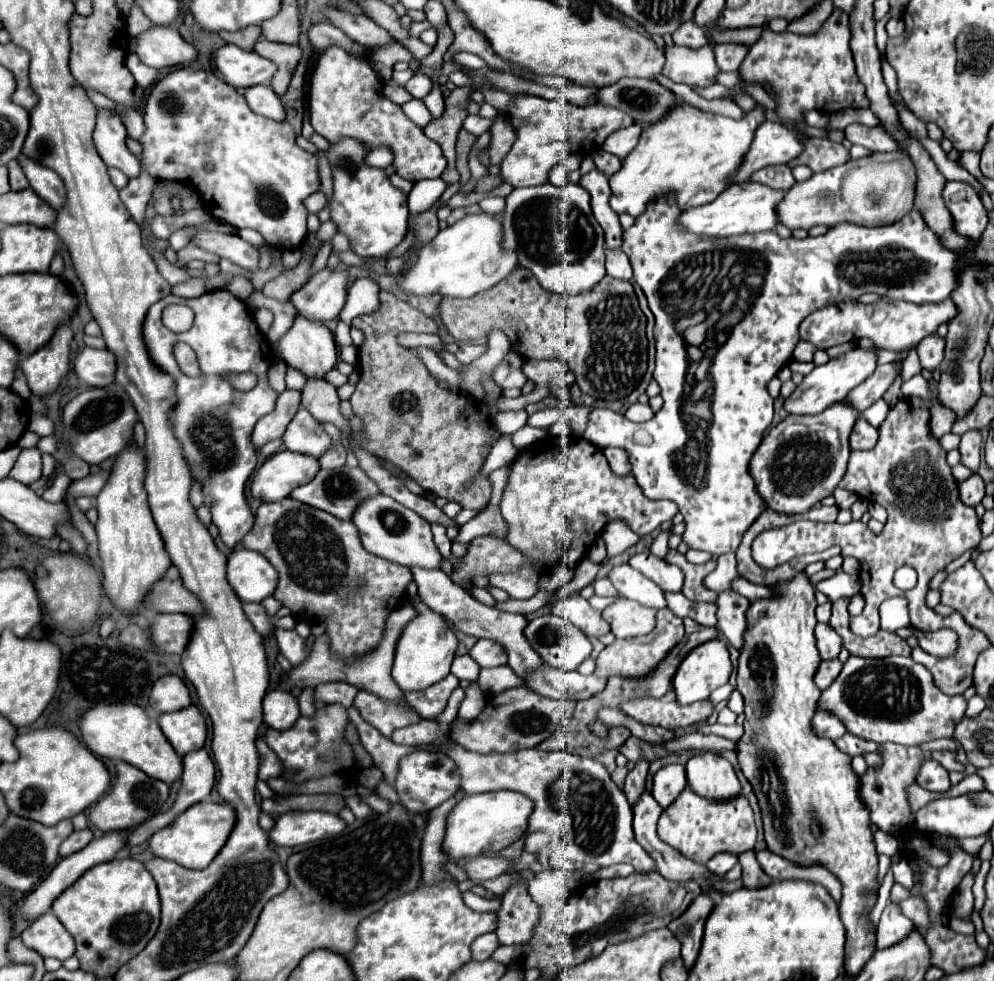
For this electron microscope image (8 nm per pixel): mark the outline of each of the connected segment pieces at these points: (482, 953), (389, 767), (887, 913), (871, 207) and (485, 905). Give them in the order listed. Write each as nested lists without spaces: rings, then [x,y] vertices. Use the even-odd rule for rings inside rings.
[[[492,933],[482,935],[482,937],[478,937],[478,939],[472,943],[472,957],[474,957],[476,961],[486,961],[486,959],[496,951],[496,947],[498,947],[496,935],[492,935]]]
[[[354,707],[348,709],[348,717],[350,721],[356,725],[358,733],[360,733],[360,741],[366,747],[366,751],[372,755],[374,765],[382,771],[384,775],[384,783],[388,783],[390,787],[394,787],[394,779],[398,775],[398,763],[404,755],[410,755],[414,751],[420,751],[418,747],[404,747],[404,745],[396,745],[388,739],[384,739],[372,725],[368,725]]]
[[[888,903],[876,931],[876,949],[886,949],[900,943],[912,933],[912,929],[914,929],[914,923],[900,913],[898,905]]]
[[[894,151],[894,153],[874,153],[870,157],[862,157],[856,161],[848,161],[846,165],[840,167],[832,167],[828,171],[822,173],[814,173],[810,179],[796,183],[786,195],[784,199],[776,205],[776,221],[778,225],[786,225],[788,229],[812,229],[814,225],[836,225],[842,221],[852,221],[852,223],[862,223],[862,225],[888,225],[894,223],[898,219],[902,219],[902,215],[906,215],[906,211],[910,211],[914,207],[914,183],[916,183],[916,175],[914,175],[914,165],[910,161],[908,155]]]
[[[471,890],[462,894],[463,901],[468,907],[478,912],[497,911],[501,905],[500,898],[486,899],[474,894]]]

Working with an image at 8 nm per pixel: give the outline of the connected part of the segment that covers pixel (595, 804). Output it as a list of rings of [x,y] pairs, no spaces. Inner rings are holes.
[[[456,745],[448,755],[458,763],[462,775],[462,791],[466,795],[488,791],[518,791],[534,801],[528,833],[550,833],[550,845],[562,847],[564,859],[574,865],[610,867],[616,863],[630,863],[636,873],[656,871],[654,861],[636,843],[632,833],[632,809],[616,783],[610,779],[606,767],[588,757],[566,751],[520,749],[514,753],[480,755]]]

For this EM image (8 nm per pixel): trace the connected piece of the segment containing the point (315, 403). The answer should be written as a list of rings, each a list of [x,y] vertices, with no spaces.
[[[308,377],[308,383],[302,389],[302,407],[306,407],[318,421],[330,421],[340,429],[346,427],[344,417],[340,415],[340,399],[334,385],[320,377]]]

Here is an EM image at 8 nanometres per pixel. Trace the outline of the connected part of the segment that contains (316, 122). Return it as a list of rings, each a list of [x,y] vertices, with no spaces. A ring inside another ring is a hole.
[[[330,47],[318,59],[310,81],[310,123],[314,131],[326,137],[330,143],[338,143],[344,137],[352,137],[364,147],[388,147],[394,155],[396,173],[412,183],[422,179],[440,177],[446,167],[446,157],[436,141],[424,135],[424,129],[410,121],[400,105],[392,103],[382,95],[378,77],[366,59],[356,59],[348,55],[342,47]]]

